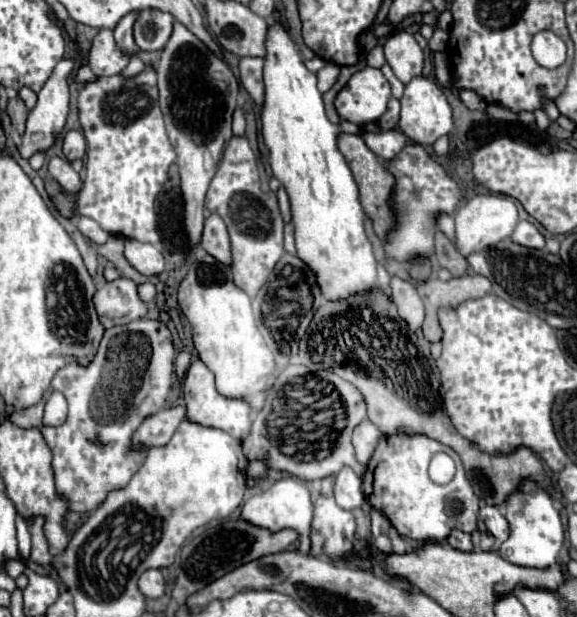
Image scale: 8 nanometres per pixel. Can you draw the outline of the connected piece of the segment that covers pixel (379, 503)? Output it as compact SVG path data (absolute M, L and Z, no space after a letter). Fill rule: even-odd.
M394 434L394 436L384 436L378 442L378 448L374 456L370 458L370 470L372 472L372 484L364 486L366 500L370 502L372 508L380 510L392 526L398 530L400 536L408 536L414 540L434 540L440 542L448 538L448 534L458 528L468 534L476 530L478 524L478 504L480 498L474 494L462 462L458 454L428 438L428 436L406 436L406 434ZM436 452L446 452L454 462L456 462L456 476L450 484L440 486L434 484L428 478L428 464Z

